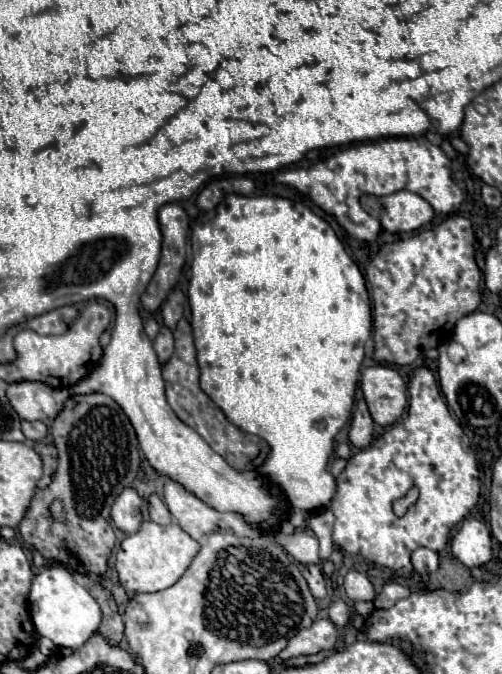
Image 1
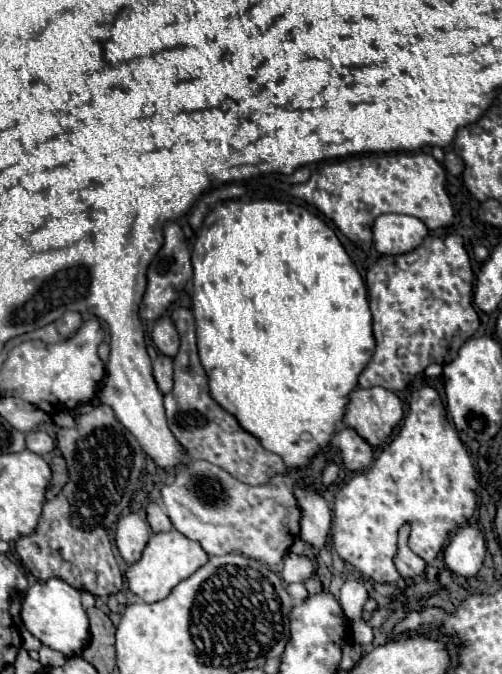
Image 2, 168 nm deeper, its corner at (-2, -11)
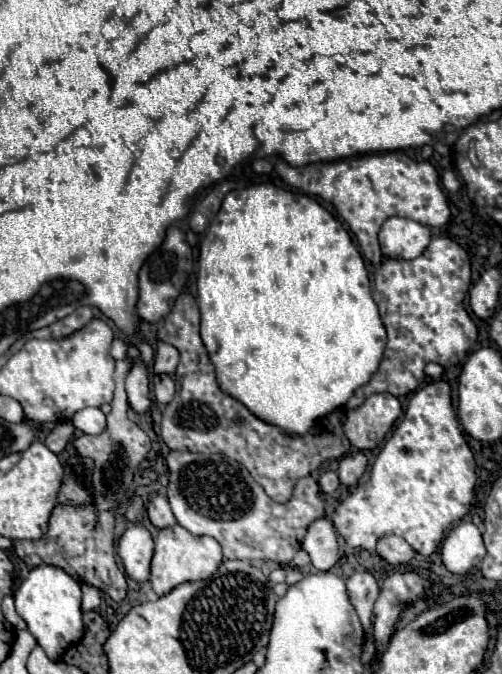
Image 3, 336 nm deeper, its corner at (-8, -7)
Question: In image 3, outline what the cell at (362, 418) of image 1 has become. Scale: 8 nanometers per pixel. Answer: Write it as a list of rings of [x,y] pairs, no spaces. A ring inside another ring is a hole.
[[[357,452],[357,454],[349,454],[345,458],[339,460],[339,480],[343,486],[353,486],[359,482],[359,478],[363,476],[367,468],[367,458],[363,452]]]

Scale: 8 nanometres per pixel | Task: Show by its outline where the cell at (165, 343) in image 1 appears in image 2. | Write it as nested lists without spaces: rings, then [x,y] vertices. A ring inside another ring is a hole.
[[[159,354],[153,360],[153,376],[157,380],[157,386],[163,394],[167,394],[173,388],[173,360],[165,354]]]

